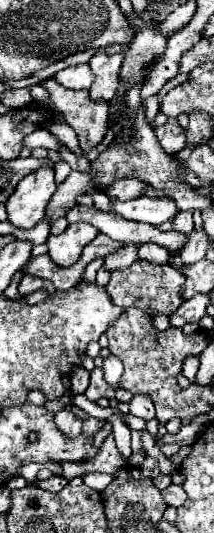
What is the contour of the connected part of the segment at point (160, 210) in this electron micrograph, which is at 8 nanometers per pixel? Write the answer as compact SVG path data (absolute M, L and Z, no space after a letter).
M134 198L130 202L120 202L120 200L112 200L112 210L116 214L120 214L122 218L134 218L138 222L146 222L152 226L158 226L170 218L174 218L174 214L178 214L178 206L174 200L170 198Z

